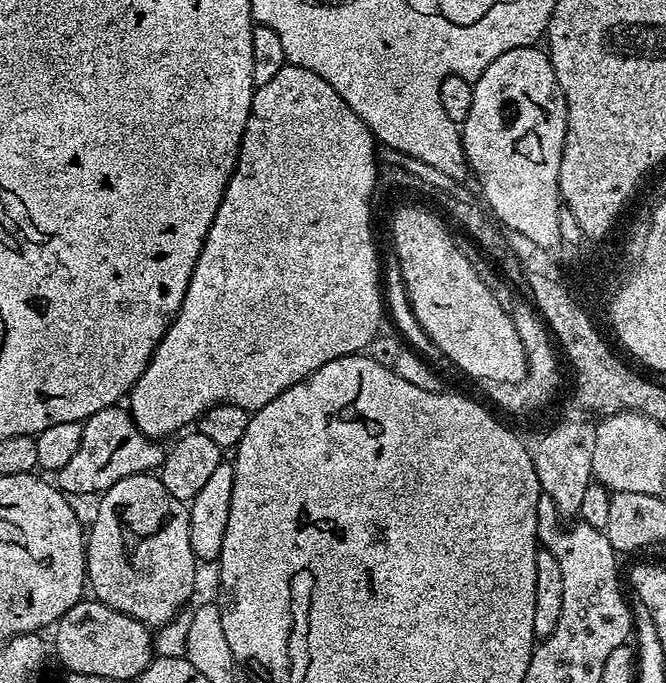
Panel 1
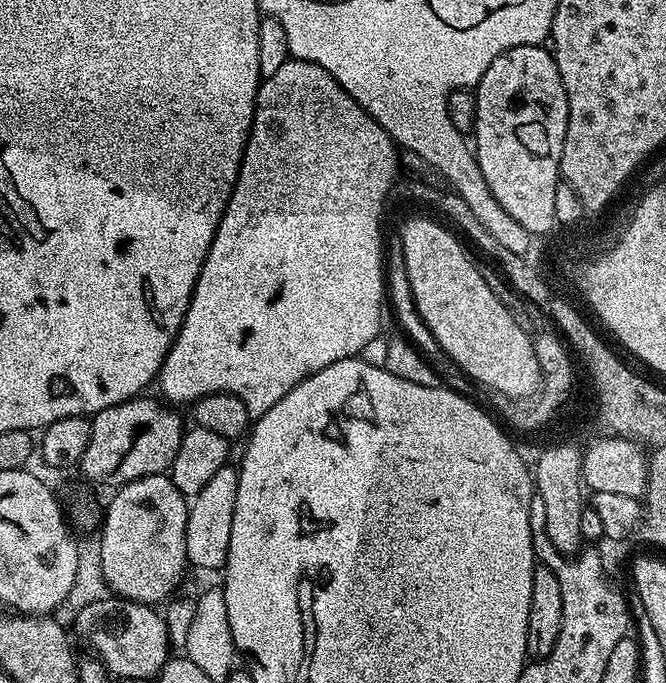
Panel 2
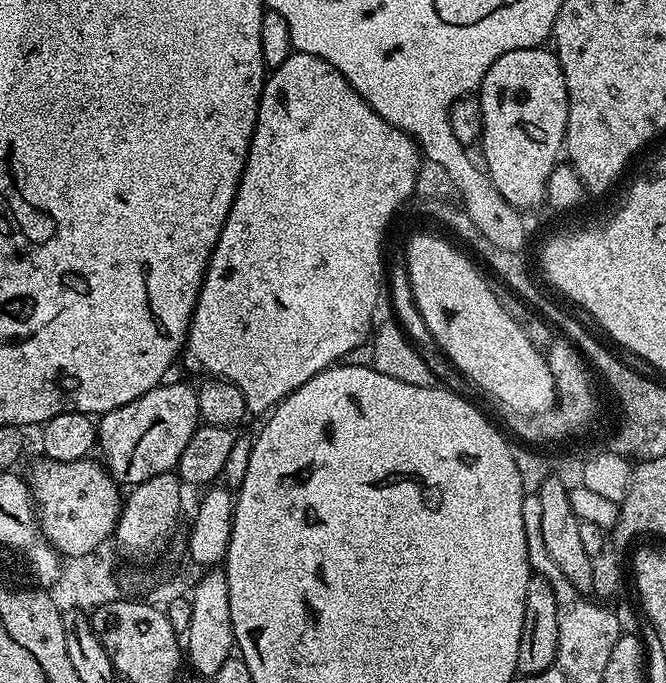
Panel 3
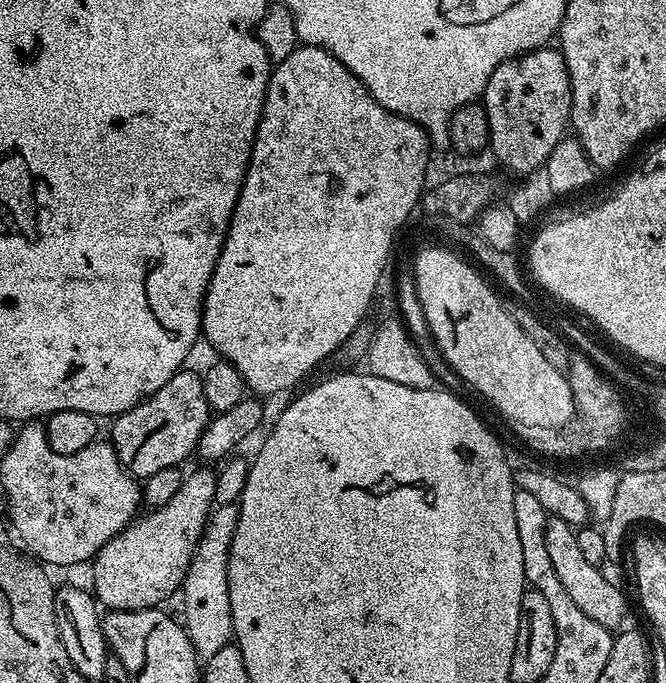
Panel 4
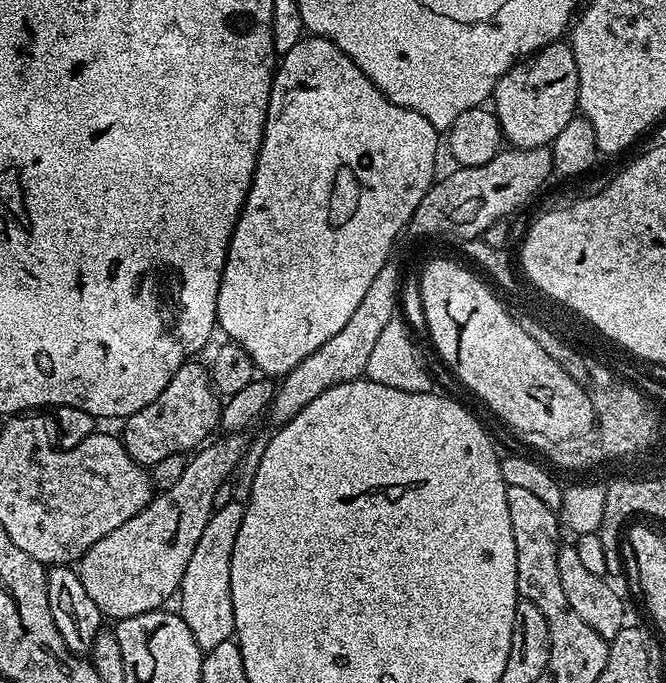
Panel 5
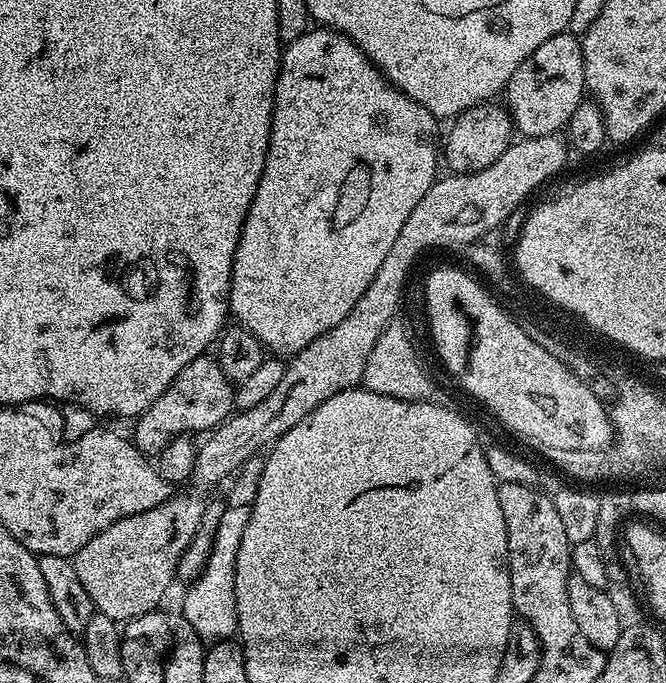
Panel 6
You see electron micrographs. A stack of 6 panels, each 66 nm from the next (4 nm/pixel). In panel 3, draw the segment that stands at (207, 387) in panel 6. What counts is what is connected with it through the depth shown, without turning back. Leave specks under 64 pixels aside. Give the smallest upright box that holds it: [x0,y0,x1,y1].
[98,382,202,486]

